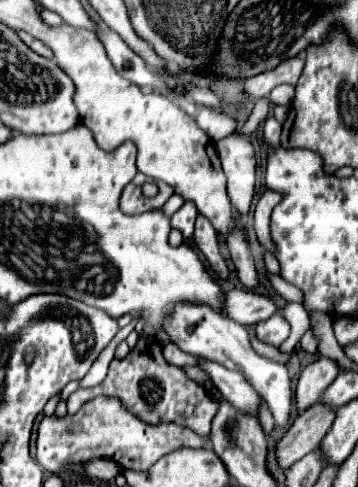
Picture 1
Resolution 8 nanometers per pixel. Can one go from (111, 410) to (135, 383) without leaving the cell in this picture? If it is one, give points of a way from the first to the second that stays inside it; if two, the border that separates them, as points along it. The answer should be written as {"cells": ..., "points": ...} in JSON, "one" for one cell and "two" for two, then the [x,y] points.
{"cells":"two","points":[[85,404],[99,396],[112,397],[112,399],[119,399],[122,402],[122,407],[126,408],[126,411],[141,419]]}

